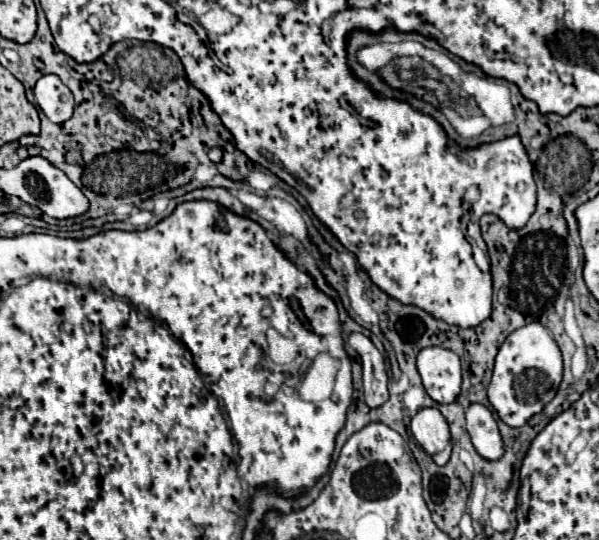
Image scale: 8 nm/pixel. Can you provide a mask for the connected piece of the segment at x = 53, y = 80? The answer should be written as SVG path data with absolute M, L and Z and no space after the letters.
M54 73L42 75L36 81L34 97L36 97L42 113L52 123L64 123L72 117L74 97L72 97L70 89L60 81L58 75L54 75Z

